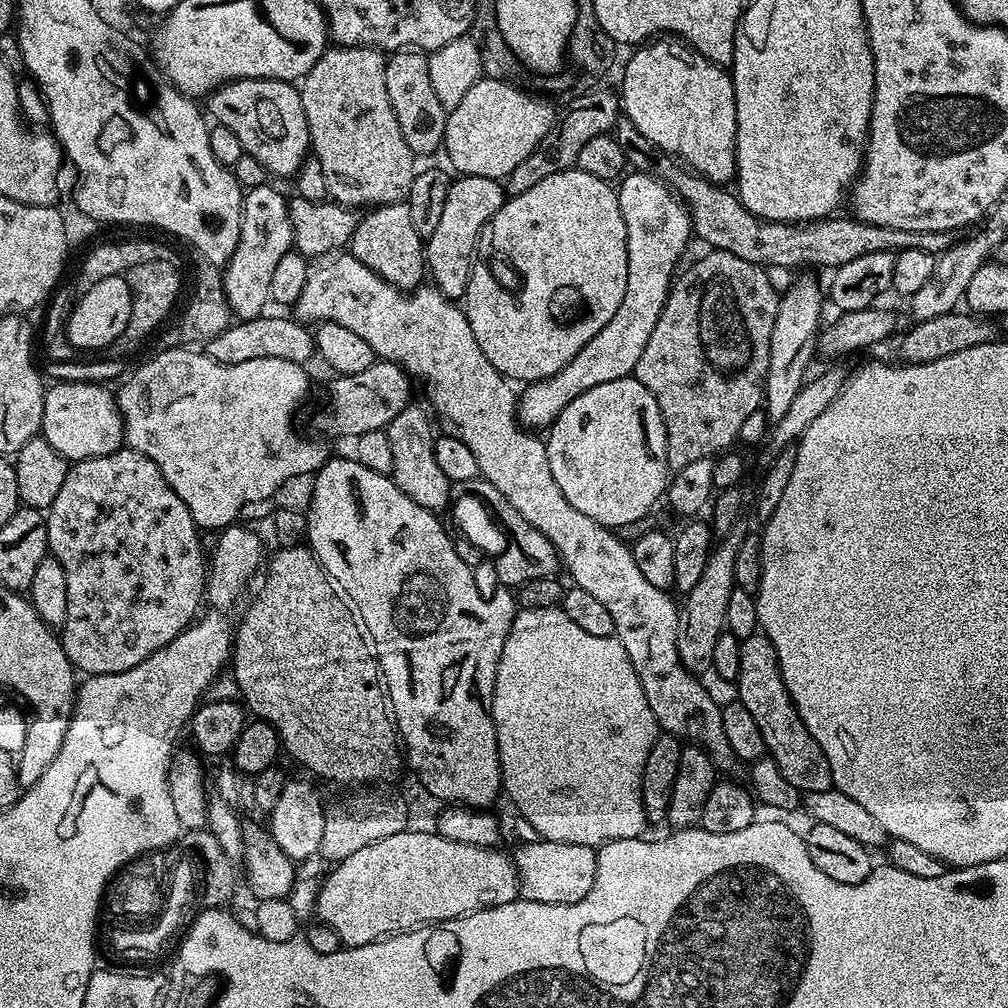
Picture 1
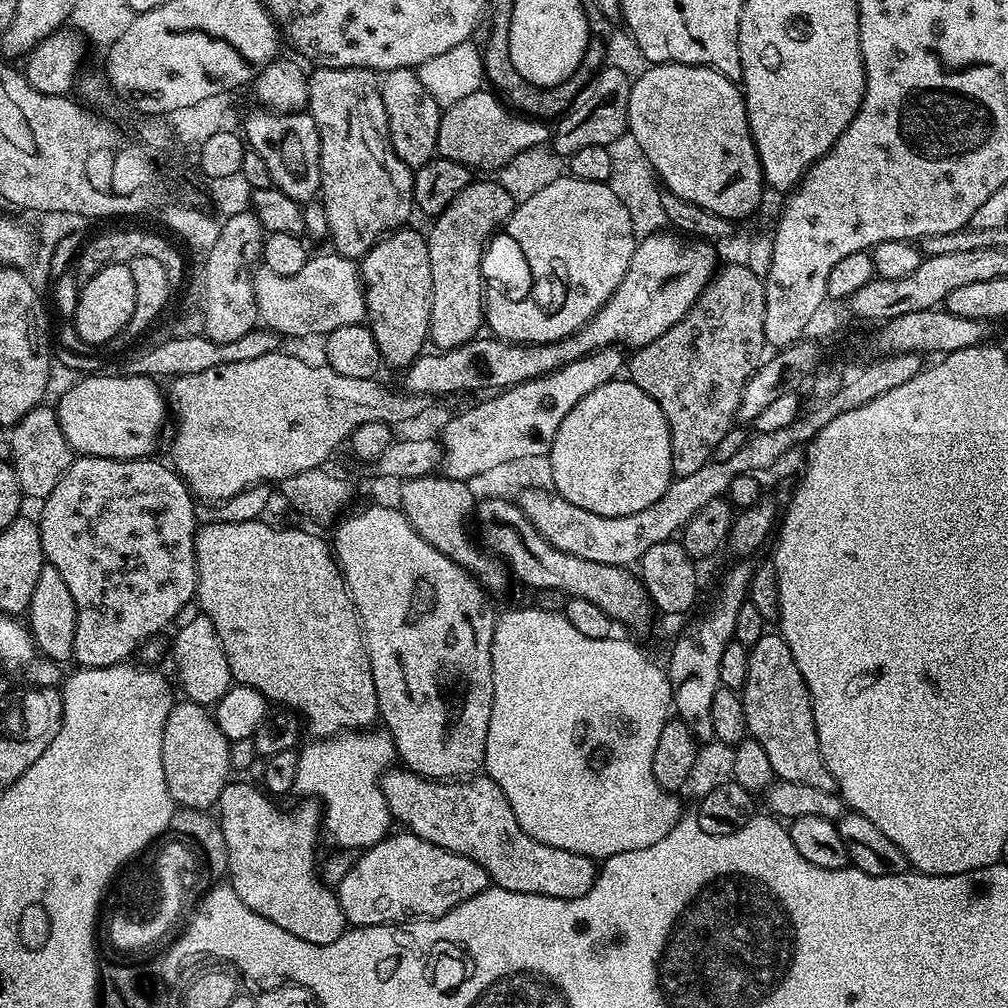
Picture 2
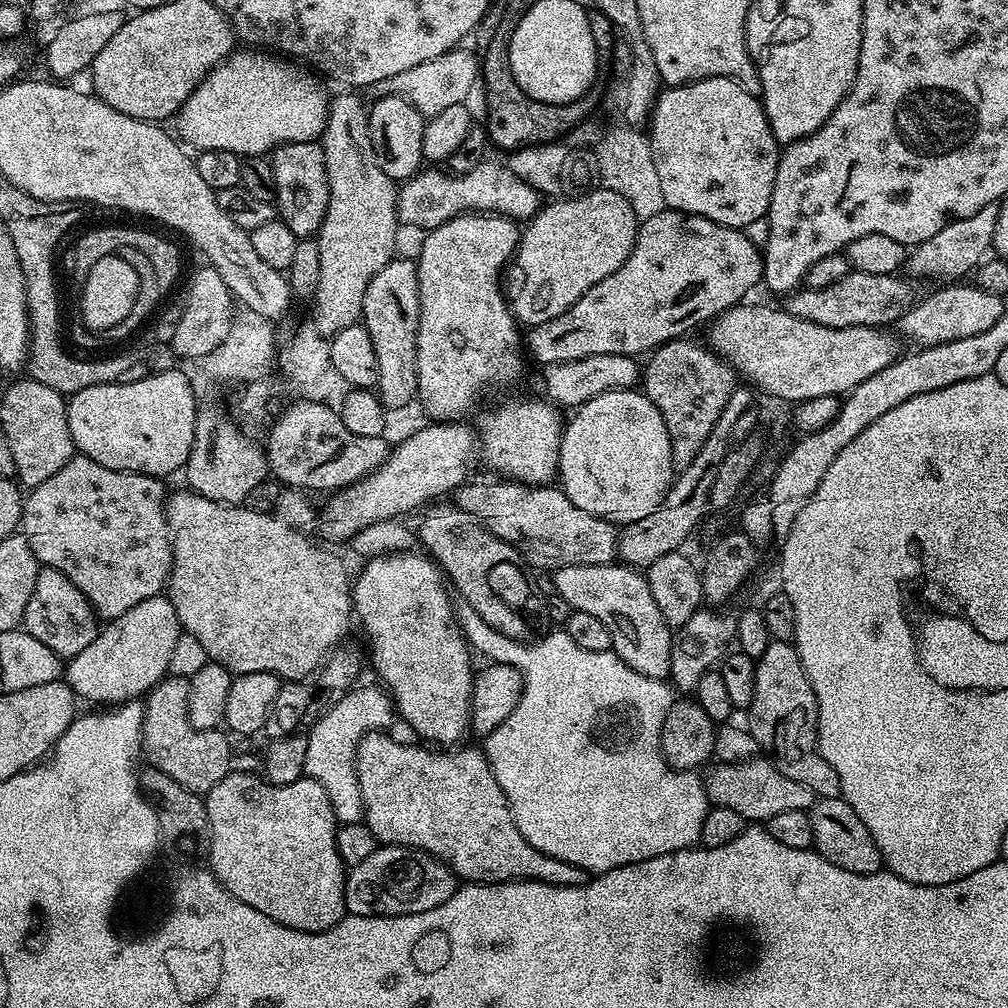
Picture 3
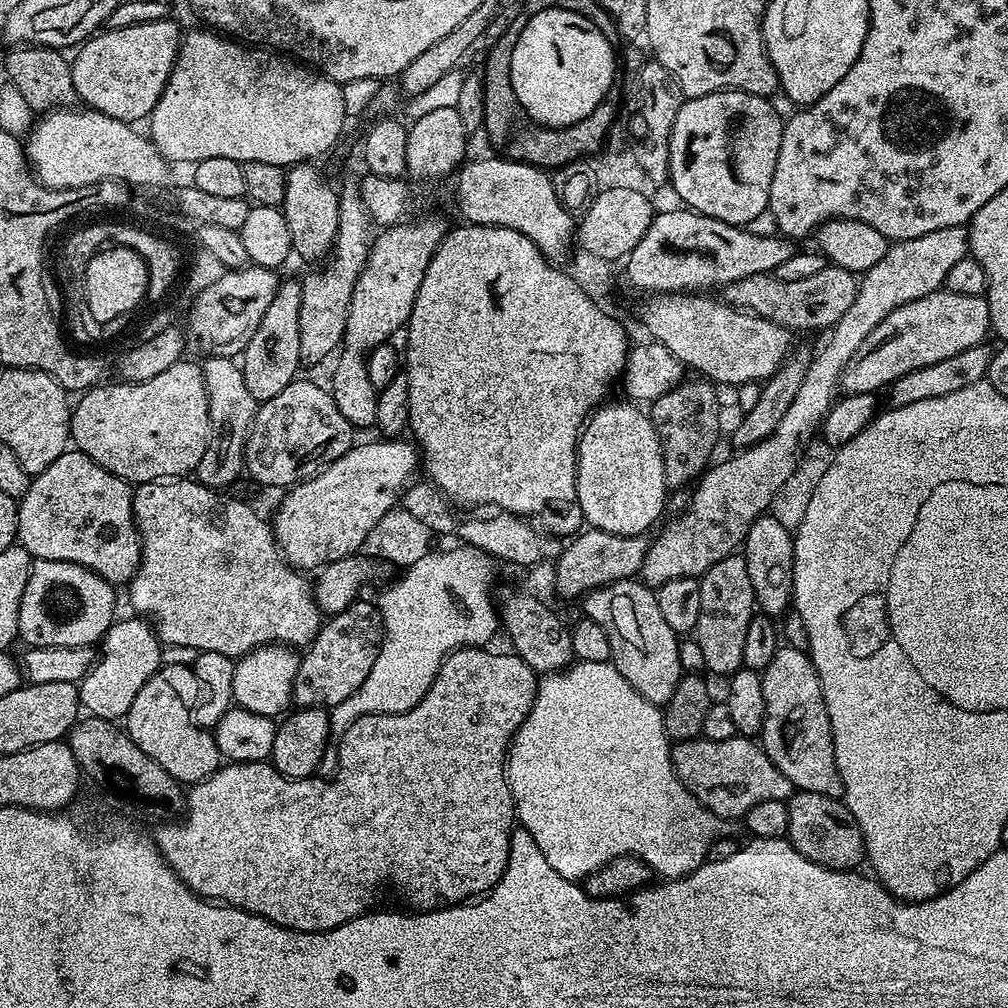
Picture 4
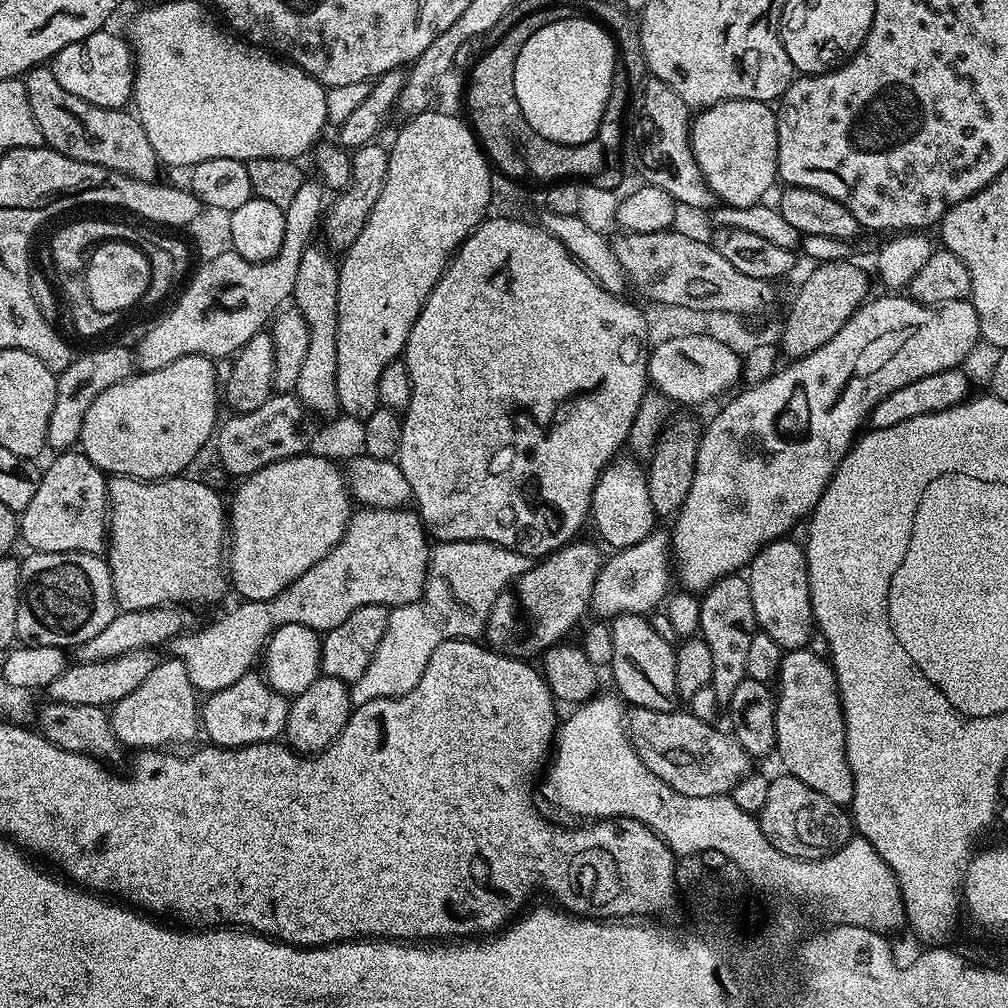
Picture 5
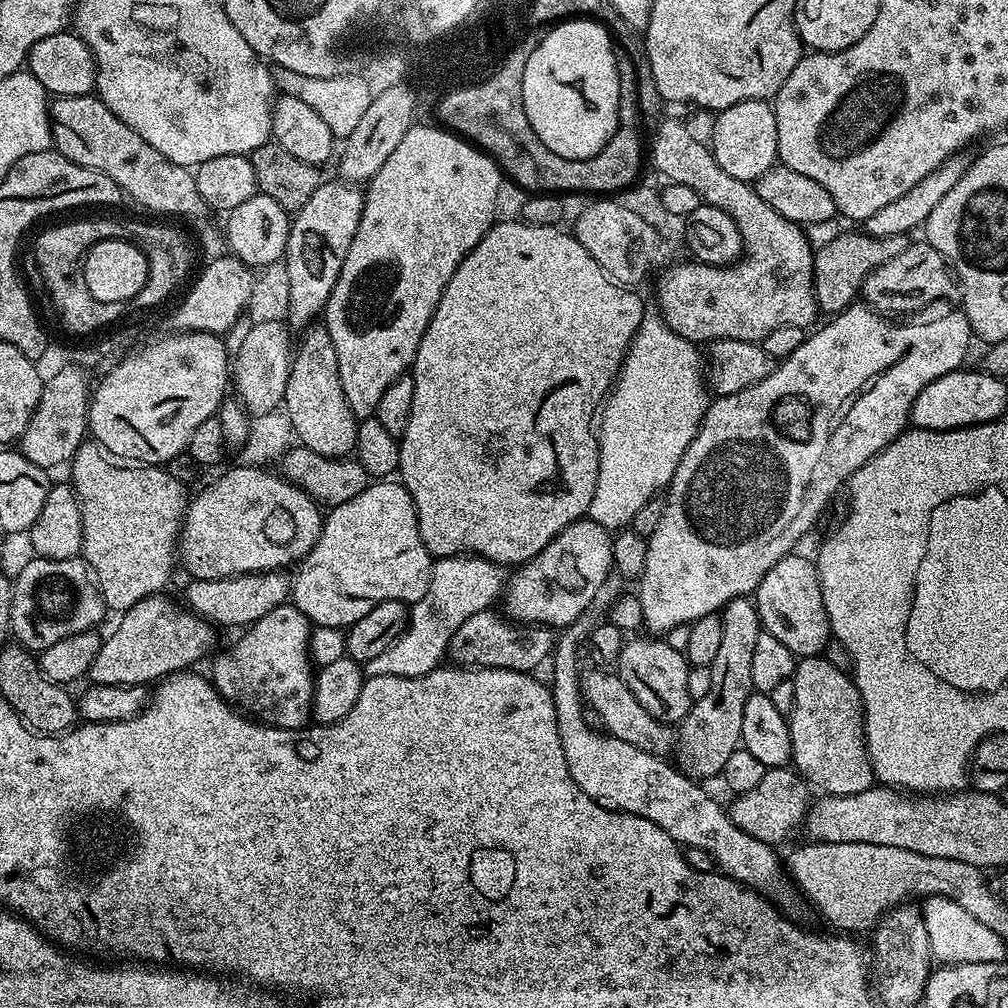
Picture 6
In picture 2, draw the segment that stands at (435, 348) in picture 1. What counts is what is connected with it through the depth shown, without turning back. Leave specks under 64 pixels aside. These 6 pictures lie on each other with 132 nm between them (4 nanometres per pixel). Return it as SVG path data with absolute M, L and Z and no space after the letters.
M328 250L325 256L313 255L298 270L298 274L279 276L274 270L263 266L252 272L252 290L258 306L258 320L265 329L271 330L281 337L291 338L302 334L318 334L325 337L328 333L338 330L342 326L364 324L366 313L364 310L364 285L360 282L357 265L347 260L345 256Z

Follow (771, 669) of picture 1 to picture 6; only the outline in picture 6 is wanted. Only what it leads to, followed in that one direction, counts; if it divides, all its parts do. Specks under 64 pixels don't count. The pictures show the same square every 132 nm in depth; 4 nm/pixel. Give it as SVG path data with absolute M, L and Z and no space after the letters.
M823 655L805 656L792 674L791 688L792 713L786 719L795 771L825 796L862 794L873 787L872 764L864 745L864 707L851 675L830 666Z

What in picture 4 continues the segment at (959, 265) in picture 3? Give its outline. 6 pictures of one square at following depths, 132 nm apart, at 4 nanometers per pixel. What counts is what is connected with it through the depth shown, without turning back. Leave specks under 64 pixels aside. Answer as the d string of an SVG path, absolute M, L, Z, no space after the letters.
M950 226L946 230L934 230L934 234L922 234L922 238L910 238L909 240L897 240L889 243L886 255L878 263L870 266L870 270L859 277L856 286L856 297L850 305L850 310L838 318L838 322L827 333L828 341L817 350L808 361L806 378L802 378L802 386L798 386L798 394L794 394L794 402L790 402L790 410L786 410L786 418L773 432L762 442L758 442L752 448L745 448L737 451L736 456L724 460L721 464L713 463L695 481L696 489L692 492L692 501L688 509L681 514L677 520L672 520L655 540L648 545L646 558L640 571L640 578L643 583L651 588L657 588L670 578L701 577L704 571L714 562L722 562L722 558L733 555L743 545L750 526L759 516L765 515L772 504L772 499L780 492L780 487L791 478L800 464L800 455L804 452L804 443L812 436L812 431L821 427L825 414L832 406L832 401L837 399L840 375L854 358L858 346L866 342L866 334L882 322L898 306L906 306L918 298L926 298L926 294L934 294L944 288L946 274L954 270L958 262L962 262L964 256L969 255L968 251L968 229L964 226Z

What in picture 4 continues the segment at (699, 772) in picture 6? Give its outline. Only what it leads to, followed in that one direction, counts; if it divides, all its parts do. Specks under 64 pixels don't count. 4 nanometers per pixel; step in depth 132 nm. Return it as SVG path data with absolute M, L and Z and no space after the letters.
M740 554L714 562L699 581L702 611L698 613L694 638L702 650L704 668L727 678L744 667L742 650L746 643L746 626L750 626L750 618L758 608L754 586L750 586L750 573L746 571L746 562Z

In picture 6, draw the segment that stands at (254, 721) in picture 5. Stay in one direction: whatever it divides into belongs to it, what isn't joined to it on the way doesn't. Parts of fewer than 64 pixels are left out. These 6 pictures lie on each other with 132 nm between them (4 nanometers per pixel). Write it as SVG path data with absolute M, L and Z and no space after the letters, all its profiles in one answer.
M292 602L270 610L270 614L262 614L258 622L247 625L239 633L241 636L213 662L212 672L210 671L212 684L233 708L257 721L270 724L274 728L305 727L312 714L314 665L310 645L313 627L312 621Z

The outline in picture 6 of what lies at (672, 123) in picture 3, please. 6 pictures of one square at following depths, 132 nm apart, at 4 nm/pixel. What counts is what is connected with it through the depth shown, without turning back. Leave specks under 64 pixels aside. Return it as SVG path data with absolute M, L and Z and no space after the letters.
M743 100L715 113L710 147L712 158L730 178L755 182L777 163L778 122L776 109L768 100Z

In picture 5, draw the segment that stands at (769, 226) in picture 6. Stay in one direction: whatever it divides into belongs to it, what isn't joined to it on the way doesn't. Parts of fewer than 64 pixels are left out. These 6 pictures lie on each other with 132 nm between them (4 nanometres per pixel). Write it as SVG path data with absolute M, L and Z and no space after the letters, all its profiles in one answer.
M648 74L642 83L633 87L626 109L626 122L634 130L633 137L639 154L639 175L643 183L658 186L658 190L666 190L670 198L679 204L692 204L694 207L711 209L714 197L710 186L704 180L702 170L698 170L698 162L692 149L692 129L690 127L690 109L666 82Z

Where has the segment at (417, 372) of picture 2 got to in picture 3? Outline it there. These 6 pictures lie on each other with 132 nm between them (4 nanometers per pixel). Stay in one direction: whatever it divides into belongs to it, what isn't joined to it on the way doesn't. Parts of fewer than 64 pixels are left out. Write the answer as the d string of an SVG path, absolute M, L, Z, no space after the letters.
M663 210L639 225L636 241L626 258L626 262L622 262L622 266L618 266L618 270L614 270L614 274L610 274L606 278L602 278L602 282L590 286L590 290L586 290L586 294L582 294L582 298L578 298L578 302L574 302L574 306L570 310L566 310L566 314L558 314L558 318L554 318L550 322L533 324L527 329L526 344L528 340L528 352L537 360L537 365L540 366L553 364L554 362L574 362L578 358L590 358L594 354L622 354L623 356L636 358L639 357L639 352L644 352L643 354L651 353L652 349L657 348L660 344L665 344L667 340L675 340L691 333L688 331L695 324L702 323L701 325L703 325L705 322L719 316L720 313L725 312L727 308L733 308L734 305L741 303L747 297L744 295L755 284L759 285L761 283L763 274L764 257L761 249L754 242L750 242L747 231L739 228L728 228L724 224L708 220L704 216L691 216L688 212Z

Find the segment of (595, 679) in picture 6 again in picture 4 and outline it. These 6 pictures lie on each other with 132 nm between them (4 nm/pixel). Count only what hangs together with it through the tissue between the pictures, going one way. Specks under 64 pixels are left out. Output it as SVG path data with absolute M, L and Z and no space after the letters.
M739 734L720 742L697 738L673 743L671 749L672 765L676 767L678 778L684 783L688 793L701 804L705 804L712 813L720 817L721 821L739 821L748 813L750 806L758 806L758 802L770 802L771 800L787 801L794 791L790 778L786 778L786 774L782 774L778 766L770 762L763 747L755 739Z

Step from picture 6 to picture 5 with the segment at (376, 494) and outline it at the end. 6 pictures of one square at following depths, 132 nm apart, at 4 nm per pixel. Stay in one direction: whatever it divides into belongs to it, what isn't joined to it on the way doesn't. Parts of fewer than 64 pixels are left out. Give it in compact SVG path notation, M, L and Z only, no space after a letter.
M375 508L355 511L347 529L334 548L322 559L306 570L301 578L292 583L286 591L268 600L241 601L240 606L228 611L204 628L197 627L167 641L167 652L173 659L181 659L190 674L191 684L204 694L226 689L231 683L251 671L255 658L263 651L269 636L283 624L300 624L325 632L344 622L362 605L386 605L389 608L416 601L424 592L428 575L428 559L431 556L430 542L419 515L410 508Z

